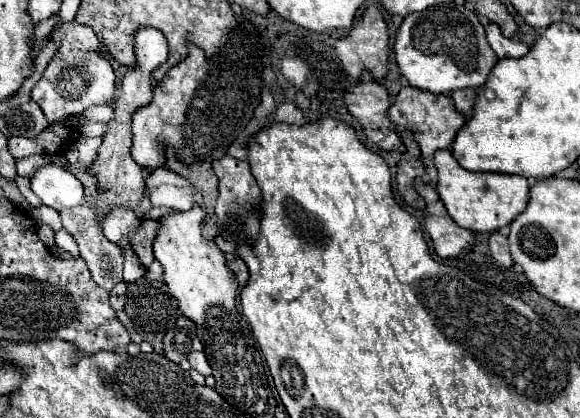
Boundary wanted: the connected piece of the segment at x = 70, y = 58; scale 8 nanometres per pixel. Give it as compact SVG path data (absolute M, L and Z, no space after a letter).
M67 21L61 23L49 39L57 43L59 49L31 93L31 99L43 109L49 123L67 119L93 105L105 105L115 93L115 73L109 59L99 51L101 41L95 31L87 25L79 25L77 21Z

